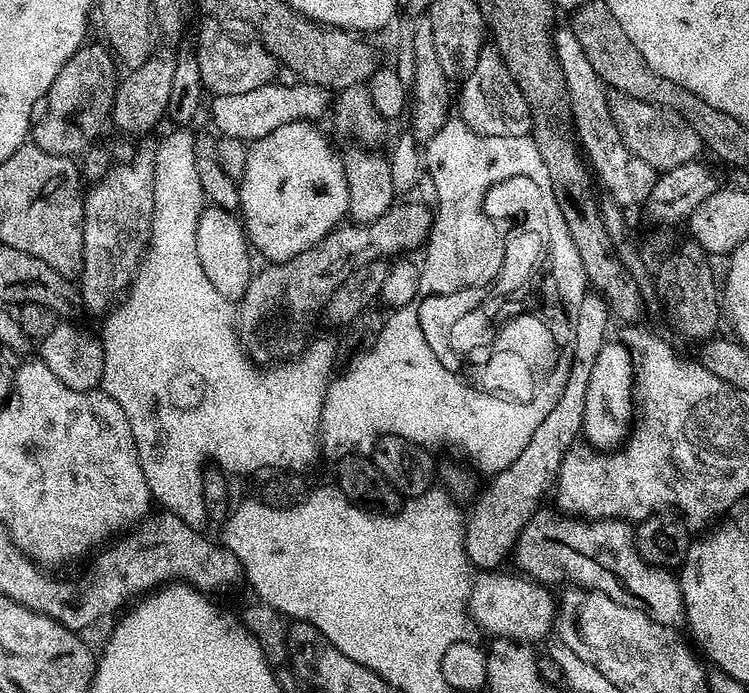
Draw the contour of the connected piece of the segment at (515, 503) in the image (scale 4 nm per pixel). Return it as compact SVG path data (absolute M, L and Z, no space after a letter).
M570 348L570 363L566 368L568 374L566 386L553 404L553 409L546 414L546 418L542 418L542 422L538 424L538 430L534 430L534 434L530 434L530 442L526 444L522 454L518 454L518 458L514 458L514 462L510 466L506 466L489 479L492 481L485 486L484 493L482 493L482 488L479 495L475 497L475 500L477 500L476 505L472 508L472 513L469 516L467 513L463 530L464 553L468 556L469 565L475 566L477 564L475 567L480 570L499 569L503 565L500 563L507 556L509 559L522 529L528 524L529 520L537 515L538 509L536 507L539 506L540 499L547 492L549 495L566 454L577 443L578 437L581 435L584 426L584 411L586 410L586 389L590 386L590 374L593 370L594 360L578 360L578 348Z

